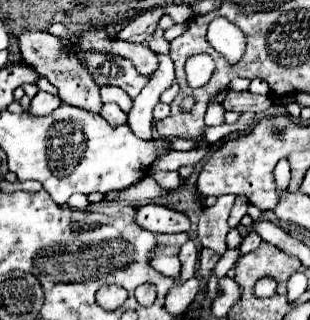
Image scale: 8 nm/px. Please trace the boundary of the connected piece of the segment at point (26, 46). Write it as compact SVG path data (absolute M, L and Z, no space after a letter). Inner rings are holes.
M23 32L19 36L19 50L23 60L31 64L43 78L47 78L59 90L59 98L65 104L99 114L99 108L103 106L99 98L99 86L93 82L91 74L83 68L79 58L71 52L71 46L67 40L55 38L49 32Z

